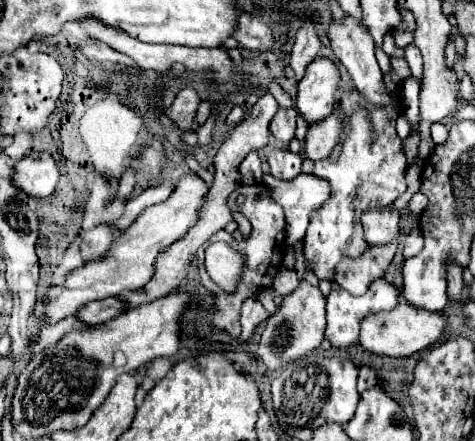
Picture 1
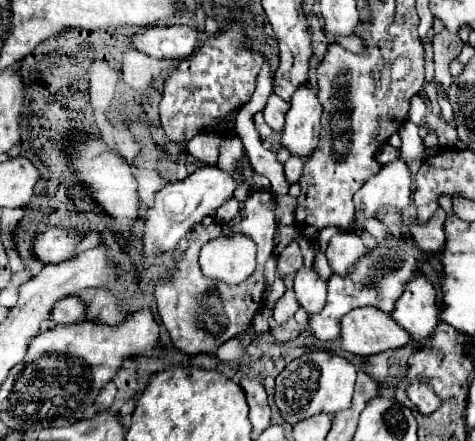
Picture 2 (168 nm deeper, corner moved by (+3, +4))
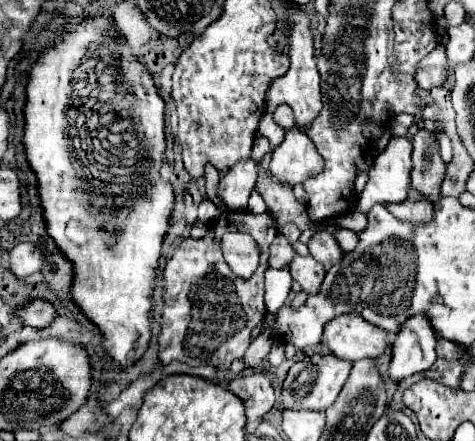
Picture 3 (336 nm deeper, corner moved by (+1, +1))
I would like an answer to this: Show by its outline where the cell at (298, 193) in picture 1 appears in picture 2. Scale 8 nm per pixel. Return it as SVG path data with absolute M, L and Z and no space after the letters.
M293 242L285 248L285 252L279 254L279 260L277 260L277 276L285 278L293 272L297 272L299 268L303 266L303 256L299 252L299 244Z

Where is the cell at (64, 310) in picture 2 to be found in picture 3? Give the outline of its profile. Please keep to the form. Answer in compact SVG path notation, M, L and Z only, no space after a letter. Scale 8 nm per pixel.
M35 299L35 301L31 301L31 303L23 309L23 315L21 315L21 317L23 317L23 323L25 323L25 325L43 329L43 327L49 327L49 325L55 321L57 309L55 309L55 305L49 303L49 301Z

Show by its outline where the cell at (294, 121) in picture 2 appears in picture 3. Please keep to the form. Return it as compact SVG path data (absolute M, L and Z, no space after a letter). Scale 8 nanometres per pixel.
M295 125L285 133L283 143L273 149L269 173L279 183L299 185L305 179L319 175L323 163L325 161L319 155L313 139L307 135L307 129L299 129Z

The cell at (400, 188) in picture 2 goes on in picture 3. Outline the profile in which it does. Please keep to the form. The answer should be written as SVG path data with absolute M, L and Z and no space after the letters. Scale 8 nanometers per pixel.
M391 137L385 151L375 157L371 177L359 197L357 209L367 213L375 203L401 203L411 187L411 141Z

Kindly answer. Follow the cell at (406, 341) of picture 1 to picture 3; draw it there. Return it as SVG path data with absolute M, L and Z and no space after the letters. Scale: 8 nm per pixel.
M347 315L329 321L323 339L327 341L327 347L333 351L333 355L347 361L359 361L381 357L387 349L389 333L369 325L363 317Z

